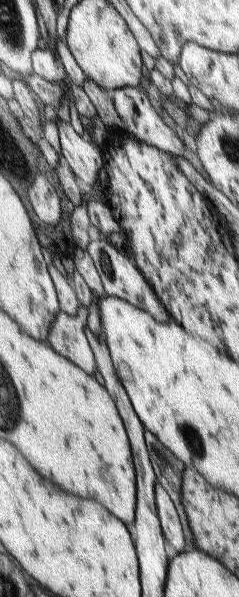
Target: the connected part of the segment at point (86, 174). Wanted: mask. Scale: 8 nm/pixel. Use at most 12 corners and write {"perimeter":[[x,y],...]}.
{"perimeter":[[70,123],[56,124],[62,156],[95,187],[102,147]]}

